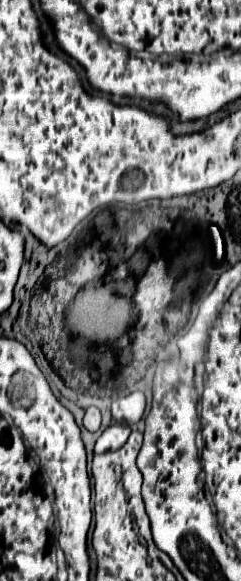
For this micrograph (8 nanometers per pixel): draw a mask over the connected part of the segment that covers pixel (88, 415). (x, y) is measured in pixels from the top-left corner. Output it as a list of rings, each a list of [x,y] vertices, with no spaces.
[[[91,406],[91,408],[87,408],[87,410],[85,410],[83,426],[85,426],[89,432],[95,432],[95,430],[99,430],[99,426],[101,426],[101,412],[99,412],[99,408]]]

